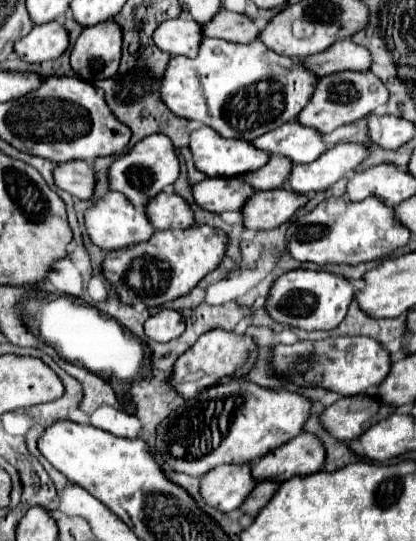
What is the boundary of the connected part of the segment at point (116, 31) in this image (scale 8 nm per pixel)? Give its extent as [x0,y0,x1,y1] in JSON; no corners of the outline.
[71,21,123,79]

